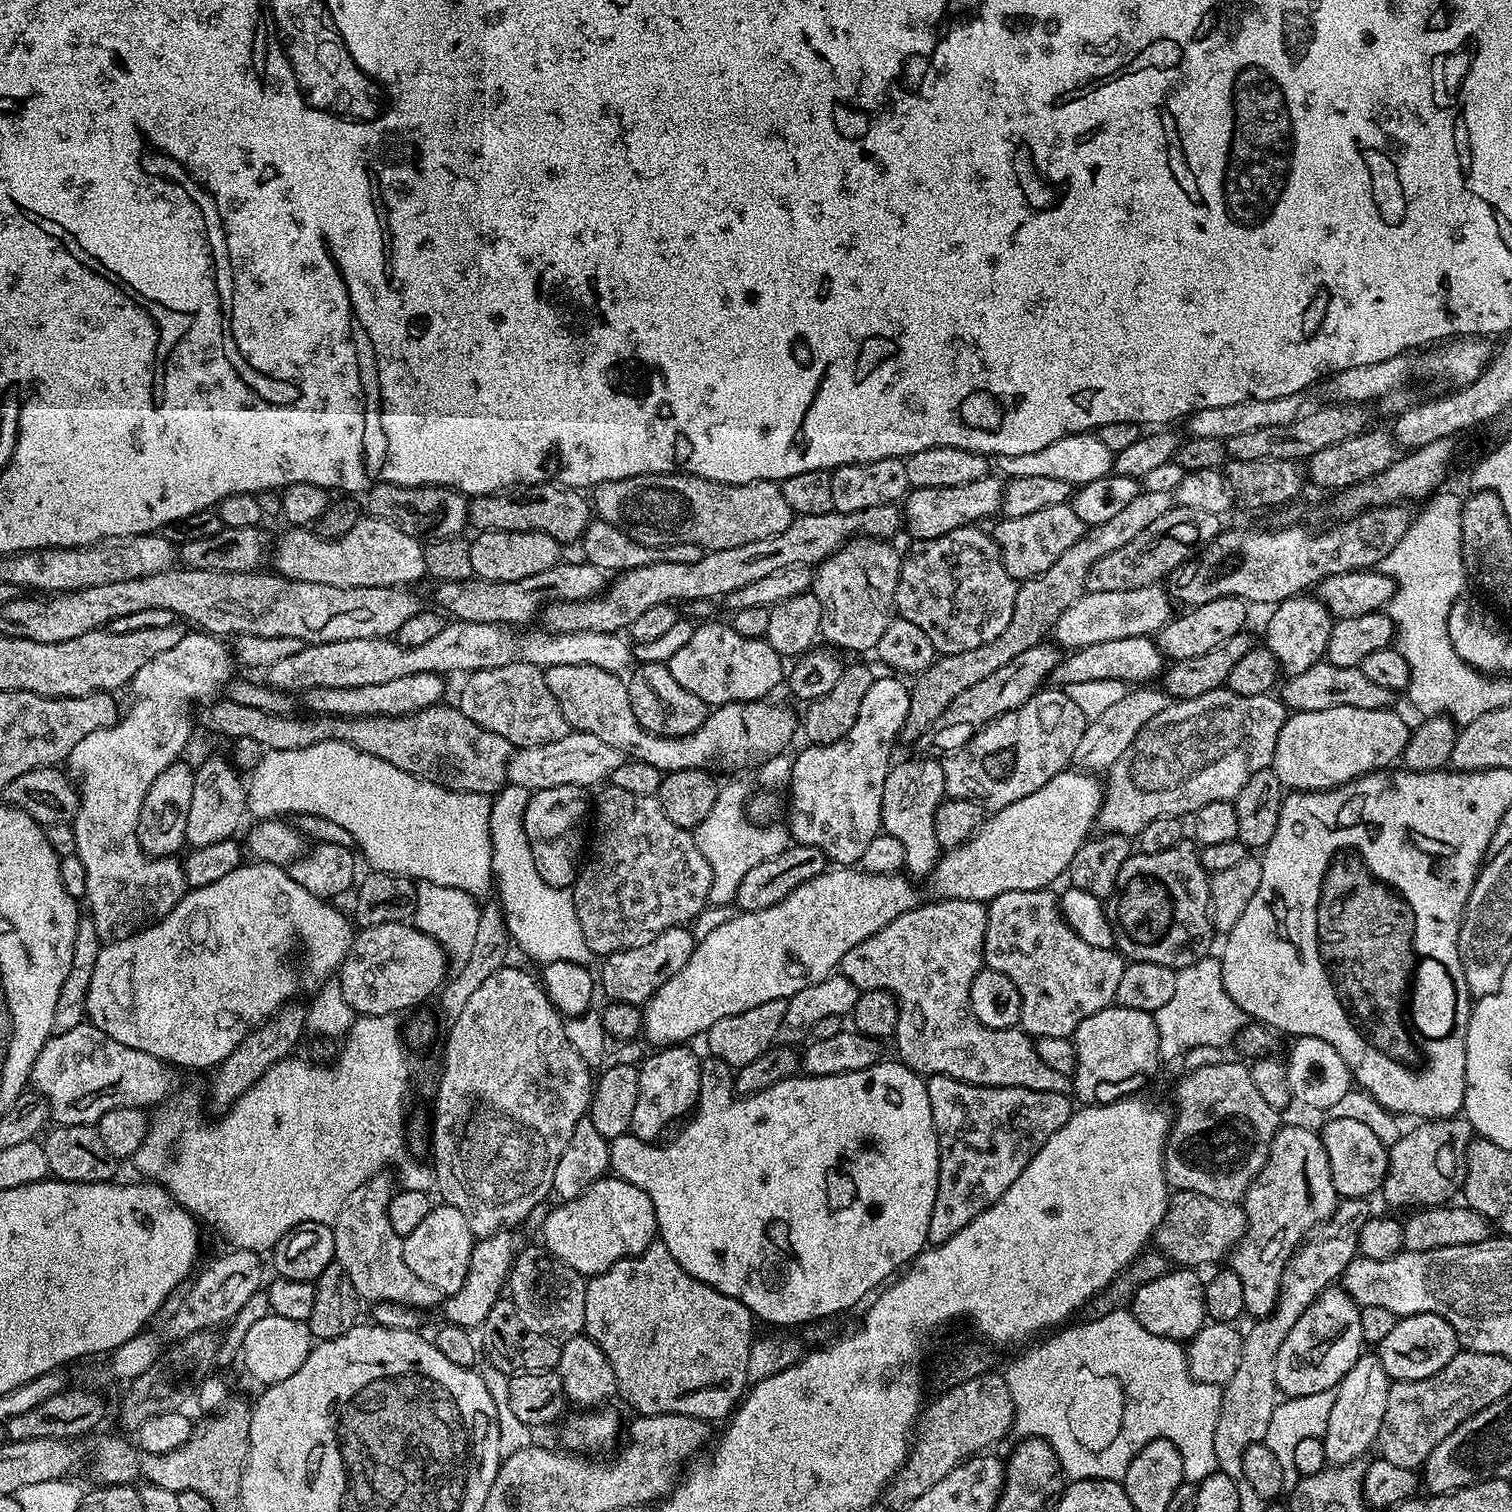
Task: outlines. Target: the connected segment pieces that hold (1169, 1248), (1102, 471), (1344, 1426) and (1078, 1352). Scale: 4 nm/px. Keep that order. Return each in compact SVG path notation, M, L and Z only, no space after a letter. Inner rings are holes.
M1197 1192L1171 1193L1168 1209L1156 1228L1154 1244L1173 1265L1193 1270L1199 1264L1212 1264L1229 1255L1246 1230L1246 1214L1239 1203L1218 1202L1218 1198L1206 1198Z
M1095 431L1076 432L1072 436L1064 435L1062 438L1058 438L1056 442L1050 442L1050 446L1030 454L1002 455L997 457L996 464L1001 471L998 472L1007 479L1041 476L1059 478L1062 482L1081 486L1095 482L1103 476L1112 475L1114 472L1114 454L1110 450L1106 450L1102 438Z
M1363 1353L1343 1376L1336 1388L1336 1396L1327 1429L1322 1437L1326 1456L1331 1465L1346 1464L1361 1459L1364 1452L1377 1443L1385 1417L1389 1386L1392 1383L1377 1353Z
M1121 1310L1114 1314L1106 1314L1097 1320L1084 1320L1079 1323L1074 1325L1073 1328L1068 1328L1069 1326L1061 1327L1055 1334L1047 1337L1049 1340L1045 1344L1040 1344L1037 1348L1029 1347L1024 1350L1029 1350L1029 1352L1022 1353L1009 1366L1008 1372L1003 1373L1004 1381L1010 1386L1010 1398L1014 1402L1014 1410L1016 1411L1011 1435L1016 1436L1017 1441L1029 1440L1032 1436L1037 1436L1039 1440L1045 1440L1054 1450L1054 1454L1060 1463L1060 1471L1064 1473L1069 1481L1123 1481L1126 1470L1130 1470L1130 1462L1134 1462L1138 1450L1142 1450L1142 1446L1146 1446L1155 1440L1169 1440L1174 1442L1174 1446L1178 1446L1178 1450L1182 1454L1182 1470L1184 1471L1185 1481L1199 1482L1202 1478L1209 1476L1211 1472L1217 1471L1214 1456L1214 1428L1218 1422L1220 1412L1221 1389L1214 1384L1198 1382L1192 1377L1188 1369L1185 1345L1179 1340L1171 1340L1170 1338L1162 1338L1158 1334L1150 1334L1150 1330L1146 1330L1142 1326L1142 1322L1138 1322L1133 1318L1131 1311L1128 1310Z

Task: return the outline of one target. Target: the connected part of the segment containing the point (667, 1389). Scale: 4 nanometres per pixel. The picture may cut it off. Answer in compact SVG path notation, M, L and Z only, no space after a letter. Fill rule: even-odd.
M659 1242L646 1246L646 1250L642 1250L642 1254L627 1256L624 1260L614 1262L614 1266L610 1266L610 1270L591 1277L586 1283L586 1322L584 1323L584 1332L606 1354L606 1358L614 1370L619 1399L624 1399L633 1408L633 1413L642 1416L682 1414L683 1416L709 1422L715 1422L715 1420L720 1419L720 1421L723 1421L731 1416L750 1384L748 1363L750 1362L750 1350L754 1339L752 1324L754 1325L753 1314L745 1304L730 1298L726 1294L722 1294L718 1290L714 1290L710 1286L706 1286L702 1282L698 1282L690 1274L686 1274L686 1270L682 1270L682 1266L678 1266L678 1262L674 1262L674 1254L670 1254L670 1250L666 1250L666 1246Z

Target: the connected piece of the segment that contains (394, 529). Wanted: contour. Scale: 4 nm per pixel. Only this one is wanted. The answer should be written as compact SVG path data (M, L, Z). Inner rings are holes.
M362 518L337 540L324 540L304 526L292 526L274 540L275 571L298 582L322 582L322 586L386 586L403 588L425 579L425 545L388 520Z

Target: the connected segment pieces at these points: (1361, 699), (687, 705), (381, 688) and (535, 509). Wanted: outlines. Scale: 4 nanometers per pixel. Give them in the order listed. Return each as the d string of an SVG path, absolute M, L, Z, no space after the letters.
M1321 662L1310 666L1310 670L1302 670L1302 674L1287 677L1279 685L1278 699L1285 709L1292 712L1309 712L1310 710L1334 710L1334 706L1358 706L1362 710L1378 710L1389 707L1393 703L1391 700L1394 700L1394 696L1382 686L1368 681L1360 667L1334 666Z
M640 664L627 677L626 683L634 718L638 718L638 722L647 732L659 736L685 736L698 730L710 711L709 705L704 704L702 698L690 694L690 690L683 686L678 686L667 664Z
M423 672L422 674L410 674L406 678L394 678L394 682L378 682L374 686L350 686L349 688L327 688L318 686L308 688L302 693L302 704L308 707L309 713L318 716L408 716L418 710L426 710L430 706L441 703L444 696L443 675L435 672Z
M545 482L525 484L511 491L495 492L475 497L468 505L468 522L477 533L482 532L541 532L550 534L561 546L581 539L588 529L594 512L583 491L565 488L562 484Z

